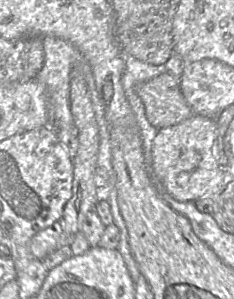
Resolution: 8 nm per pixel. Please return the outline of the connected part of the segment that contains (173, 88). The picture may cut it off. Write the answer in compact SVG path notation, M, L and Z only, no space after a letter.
M171 70L142 83L137 94L148 122L158 130L181 123L194 114L182 92L179 76Z

